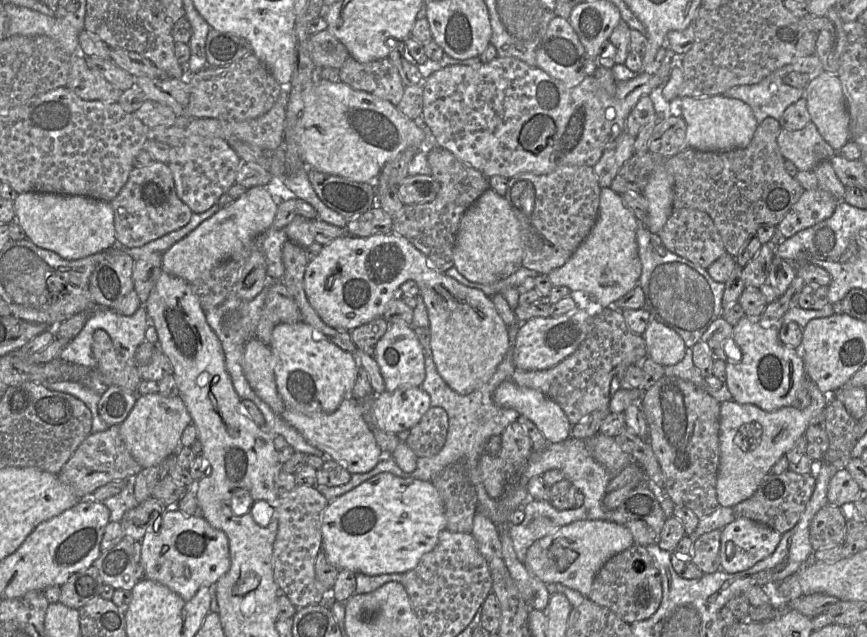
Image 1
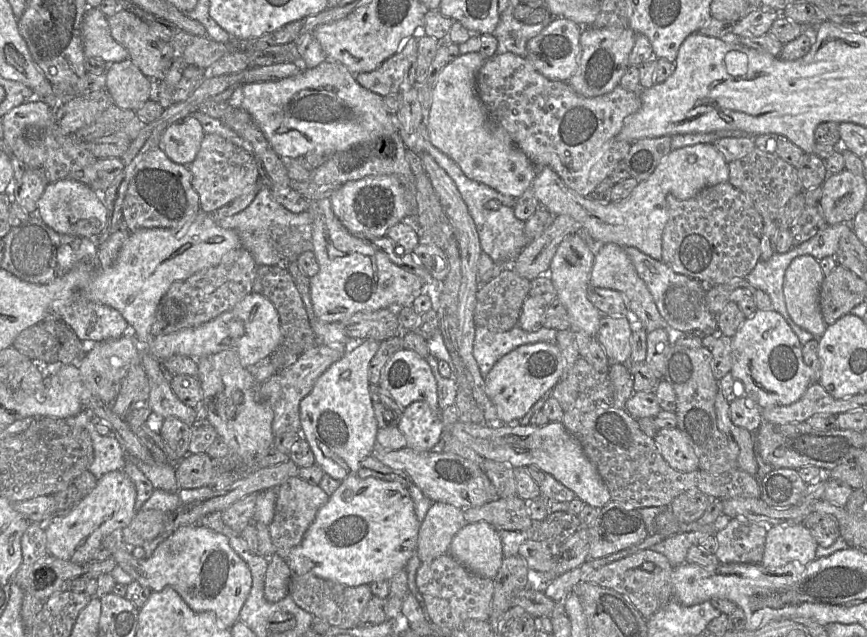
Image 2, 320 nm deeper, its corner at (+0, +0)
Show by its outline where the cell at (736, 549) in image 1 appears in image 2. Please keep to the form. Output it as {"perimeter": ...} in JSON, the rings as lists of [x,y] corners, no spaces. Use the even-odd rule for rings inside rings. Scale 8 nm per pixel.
{"perimeter":[[[802,524],[768,527],[761,565],[778,568],[788,563],[807,564],[816,559],[817,542]]]}

